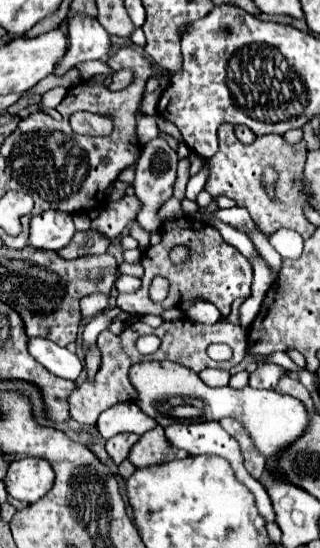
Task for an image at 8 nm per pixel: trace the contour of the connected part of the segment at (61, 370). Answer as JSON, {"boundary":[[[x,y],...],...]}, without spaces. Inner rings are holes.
{"boundary":[[[34,337],[34,339],[28,341],[28,351],[50,373],[54,373],[56,377],[62,377],[62,379],[76,381],[80,377],[82,367],[84,367],[76,353],[70,353],[68,349],[58,347],[56,343],[40,339],[40,337]]]}

